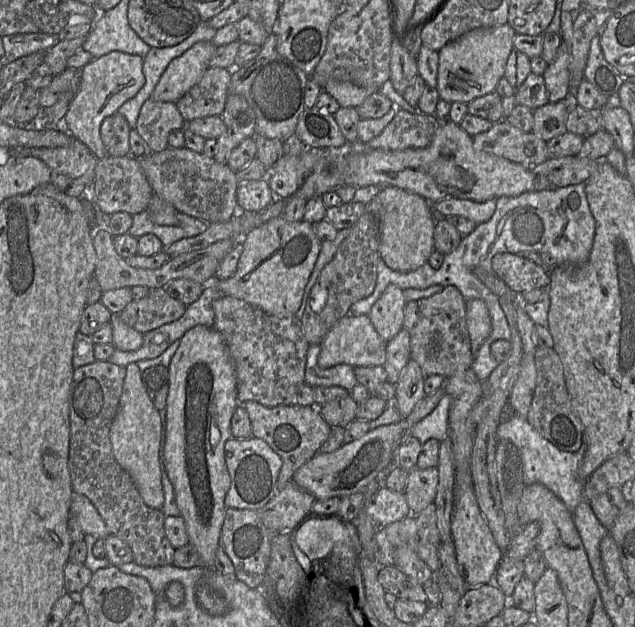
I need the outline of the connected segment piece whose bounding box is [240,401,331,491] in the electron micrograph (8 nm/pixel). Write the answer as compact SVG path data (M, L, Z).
M247 401L240 405L248 412L252 436L266 442L282 459L277 479L277 491L281 491L293 479L295 472L319 452L321 445L330 436L331 427L316 406L292 404L267 407L256 401Z

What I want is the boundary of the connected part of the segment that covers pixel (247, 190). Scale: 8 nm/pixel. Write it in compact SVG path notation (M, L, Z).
M266 178L239 182L236 196L238 209L246 211L263 210L275 200Z

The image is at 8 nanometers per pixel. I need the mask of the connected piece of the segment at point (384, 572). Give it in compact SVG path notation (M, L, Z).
M395 565L382 567L378 573L378 581L386 592L394 594L400 600L427 600L423 585L410 579Z

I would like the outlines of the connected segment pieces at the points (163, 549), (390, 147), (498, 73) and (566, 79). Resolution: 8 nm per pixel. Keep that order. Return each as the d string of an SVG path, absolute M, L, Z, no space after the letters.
M96 360L91 364L74 369L69 395L70 445L68 466L73 493L87 497L105 522L110 535L126 542L133 553L133 561L145 567L173 564L175 548L166 537L164 521L166 516L160 509L148 507L140 497L129 476L117 463L109 439L110 427L117 414L126 367L106 361Z
M401 109L381 134L363 144L387 151L423 148L429 145L440 126L434 114L413 114Z
M509 24L489 28L476 28L448 42L439 51L437 86L439 97L446 102L469 103L494 92L504 76L506 62L513 50L516 32Z
M562 40L554 61L548 64L542 74L551 103L562 101L570 91L569 63L569 52Z

